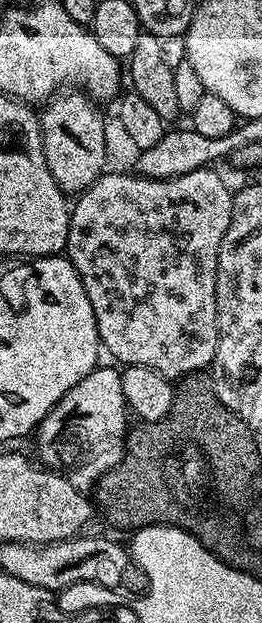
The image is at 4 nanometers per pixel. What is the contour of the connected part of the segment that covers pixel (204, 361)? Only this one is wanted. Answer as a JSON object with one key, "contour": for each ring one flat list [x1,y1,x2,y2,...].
{"contour":[[209,166,206,168,199,168,198,170,190,170,190,174,182,174,178,178,166,178,165,180,151,180,148,176,141,176,133,174,131,176,128,172,112,172,112,170,105,171,104,175,99,176,86,191,79,193,75,197,74,203,70,208,70,215,68,218,68,246,66,255,68,261,78,270,78,274,82,278,82,286,86,286,86,298,90,298,90,306,94,306,94,318,98,326,98,334,100,335,100,343,103,351,108,352,121,365,127,366,133,364,134,366,146,366,150,370,154,370,158,374,162,374,166,379,176,382,181,378,188,376,192,372,205,371,209,366,208,363,213,363,216,360,216,347,220,341,220,331,218,330,218,310,216,309,216,283,218,282,218,254,222,246,222,238,226,238,226,230,230,226,230,218,232,217,232,198,234,195,233,189,228,189,228,184,222,177,216,173,215,167]]}

